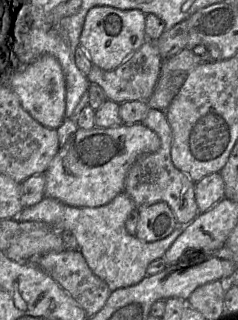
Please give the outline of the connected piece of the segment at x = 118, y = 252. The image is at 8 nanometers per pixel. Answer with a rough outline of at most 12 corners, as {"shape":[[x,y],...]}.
{"shape":[[123,191],[99,207],[44,197],[17,221],[70,231],[113,292],[147,276],[189,224],[144,242]]}

